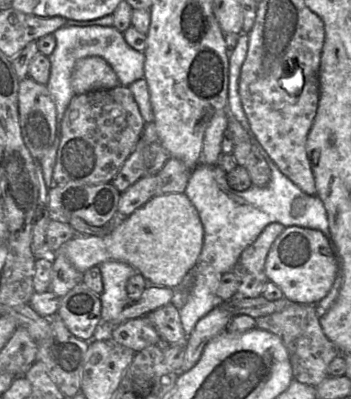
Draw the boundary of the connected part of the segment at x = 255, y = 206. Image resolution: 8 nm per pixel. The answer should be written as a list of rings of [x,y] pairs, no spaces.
[[[253,133],[248,134],[250,142],[264,158],[271,170],[271,181],[267,187],[252,185],[245,191],[232,189],[226,172],[217,165],[200,162],[191,172],[185,194],[196,208],[204,229],[204,242],[201,254],[192,269],[192,287],[184,306],[179,309],[183,330],[187,336],[197,322],[206,316],[219,302],[216,290],[223,274],[232,272],[242,252],[250,246],[262,231],[271,223],[285,227],[300,226],[321,231],[330,246],[334,241],[328,225],[328,216],[323,202],[317,196],[302,191],[286,177]]]

